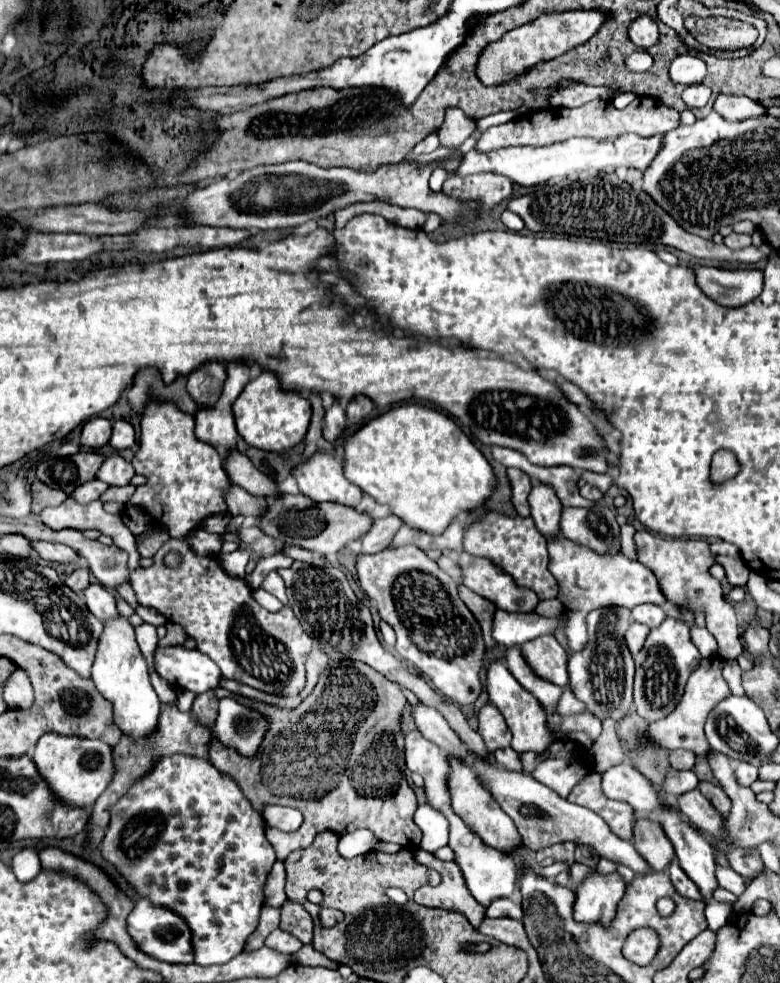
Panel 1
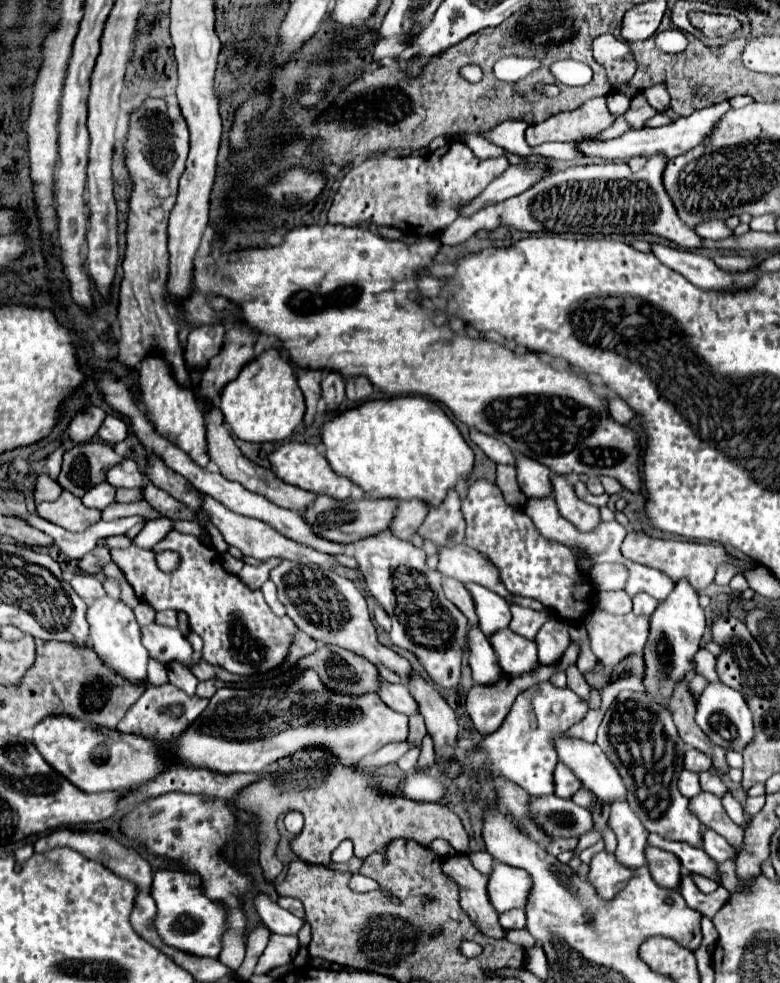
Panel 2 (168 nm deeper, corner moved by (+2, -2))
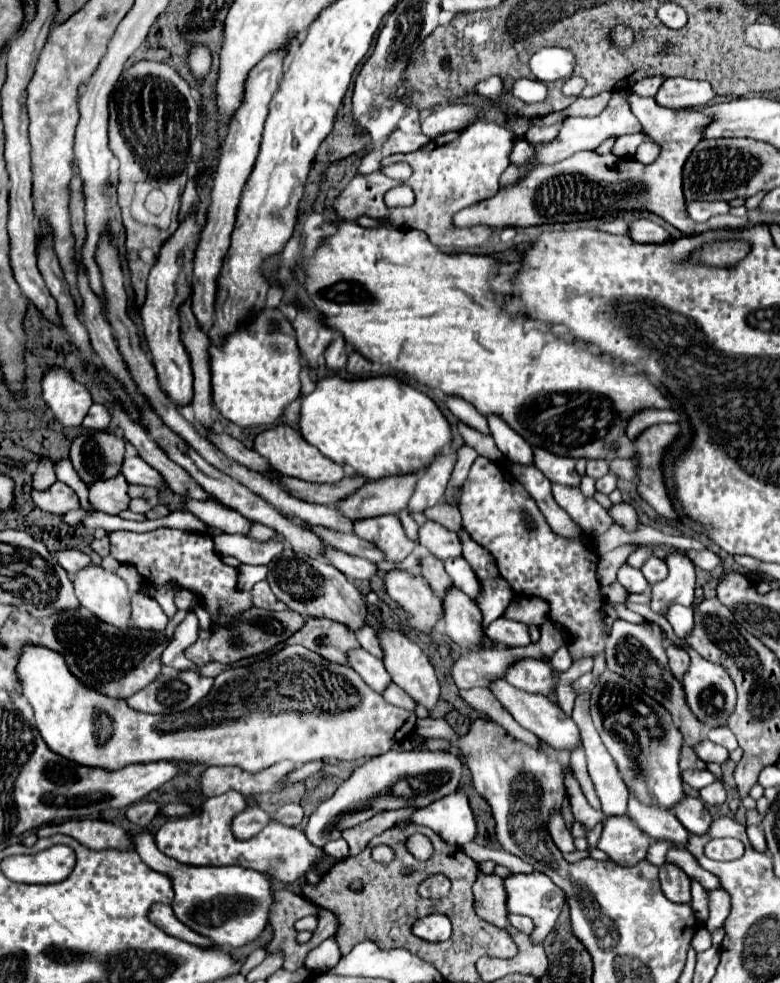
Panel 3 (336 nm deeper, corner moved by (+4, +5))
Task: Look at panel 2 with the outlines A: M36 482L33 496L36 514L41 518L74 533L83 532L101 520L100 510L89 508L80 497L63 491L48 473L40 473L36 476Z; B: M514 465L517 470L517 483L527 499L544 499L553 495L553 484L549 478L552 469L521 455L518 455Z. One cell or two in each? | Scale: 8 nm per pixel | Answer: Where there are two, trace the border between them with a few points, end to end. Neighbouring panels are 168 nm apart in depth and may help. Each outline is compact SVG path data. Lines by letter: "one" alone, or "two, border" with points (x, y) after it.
A: two, border (64, 491), (53, 500), (40, 501), (36, 504)
B: one

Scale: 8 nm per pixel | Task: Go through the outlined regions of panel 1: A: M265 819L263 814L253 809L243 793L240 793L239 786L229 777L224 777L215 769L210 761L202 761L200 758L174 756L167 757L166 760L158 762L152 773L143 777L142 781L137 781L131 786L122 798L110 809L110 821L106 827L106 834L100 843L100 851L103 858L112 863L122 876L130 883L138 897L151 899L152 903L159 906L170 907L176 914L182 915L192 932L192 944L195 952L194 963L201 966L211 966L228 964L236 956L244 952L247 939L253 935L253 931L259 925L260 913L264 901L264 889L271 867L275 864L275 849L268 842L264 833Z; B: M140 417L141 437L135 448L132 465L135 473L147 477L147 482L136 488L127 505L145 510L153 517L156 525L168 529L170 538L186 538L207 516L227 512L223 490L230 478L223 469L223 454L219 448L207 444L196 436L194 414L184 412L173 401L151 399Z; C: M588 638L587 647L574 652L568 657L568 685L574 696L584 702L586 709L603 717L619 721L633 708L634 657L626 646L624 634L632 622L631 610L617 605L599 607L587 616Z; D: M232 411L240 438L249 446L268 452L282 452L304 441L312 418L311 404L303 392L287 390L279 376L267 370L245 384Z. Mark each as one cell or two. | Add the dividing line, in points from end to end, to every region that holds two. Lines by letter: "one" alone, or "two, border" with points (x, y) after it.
A: one
B: one
C: one
D: one

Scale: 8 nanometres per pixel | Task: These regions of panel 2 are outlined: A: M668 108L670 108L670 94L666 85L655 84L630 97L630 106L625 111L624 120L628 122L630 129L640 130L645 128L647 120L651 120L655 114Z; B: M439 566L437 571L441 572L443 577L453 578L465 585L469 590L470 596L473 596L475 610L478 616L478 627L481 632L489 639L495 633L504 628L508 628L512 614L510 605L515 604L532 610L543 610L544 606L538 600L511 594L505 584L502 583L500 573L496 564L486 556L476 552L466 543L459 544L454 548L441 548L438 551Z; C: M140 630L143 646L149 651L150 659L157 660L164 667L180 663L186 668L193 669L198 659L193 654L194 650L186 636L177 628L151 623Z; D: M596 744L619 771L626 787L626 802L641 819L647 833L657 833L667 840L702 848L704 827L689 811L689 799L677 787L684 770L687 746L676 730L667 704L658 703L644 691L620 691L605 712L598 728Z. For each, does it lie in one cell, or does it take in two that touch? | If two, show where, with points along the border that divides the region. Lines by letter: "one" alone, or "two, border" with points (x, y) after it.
A: two, border (642, 91), (646, 100), (659, 111)
B: two, border (463, 584), (473, 582), (487, 587), (500, 595), (509, 605)
C: one
D: one

